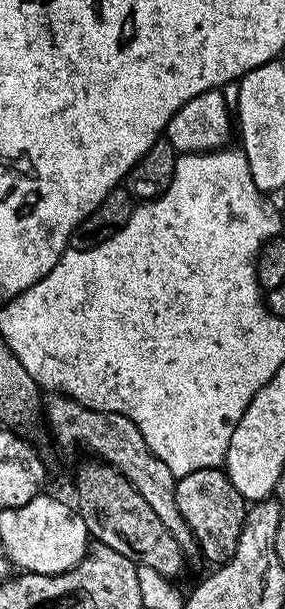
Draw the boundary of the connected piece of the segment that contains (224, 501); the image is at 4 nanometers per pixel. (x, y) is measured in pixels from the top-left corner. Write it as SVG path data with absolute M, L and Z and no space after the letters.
M221 468L201 469L177 478L174 483L174 502L184 523L194 536L197 552L213 563L221 563L236 555L240 531L244 527L248 502L232 487Z

